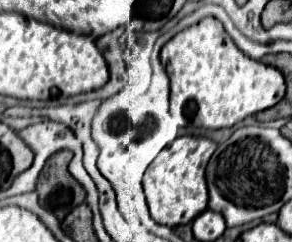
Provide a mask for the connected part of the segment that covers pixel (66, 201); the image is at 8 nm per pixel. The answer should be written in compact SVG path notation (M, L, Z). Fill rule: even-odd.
M69 150L53 154L37 182L41 206L53 210L59 220L63 220L75 206L85 202L85 188L67 170L71 158L73 152Z

